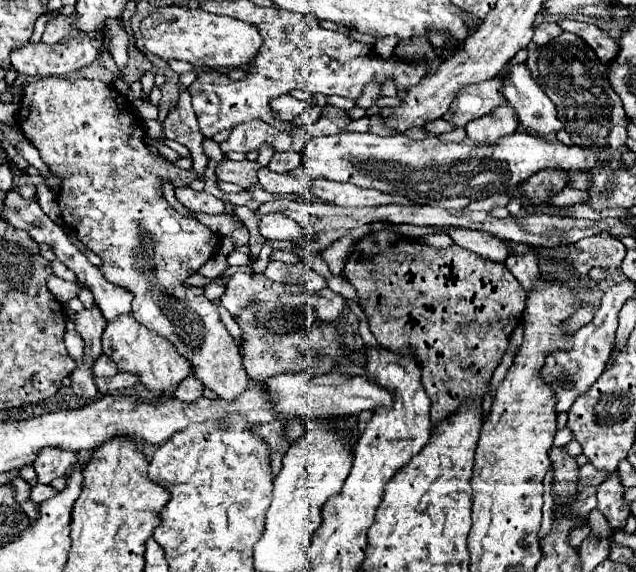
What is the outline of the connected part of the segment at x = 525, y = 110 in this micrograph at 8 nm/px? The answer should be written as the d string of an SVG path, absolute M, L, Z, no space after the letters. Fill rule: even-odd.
M515 66L503 76L505 98L513 104L519 124L527 134L547 138L563 130L563 122L557 116L557 106L533 80L525 66Z

